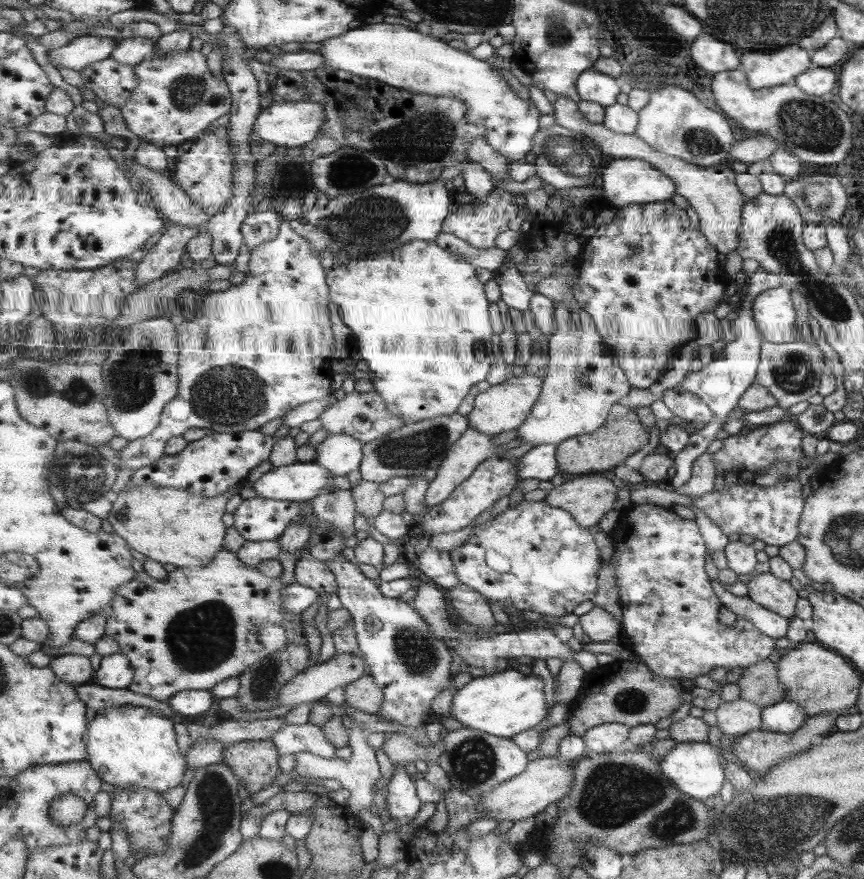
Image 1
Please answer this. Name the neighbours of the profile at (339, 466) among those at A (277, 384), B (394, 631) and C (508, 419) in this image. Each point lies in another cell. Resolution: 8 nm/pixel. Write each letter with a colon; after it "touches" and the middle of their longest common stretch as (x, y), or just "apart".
A: apart
B: apart
C: apart

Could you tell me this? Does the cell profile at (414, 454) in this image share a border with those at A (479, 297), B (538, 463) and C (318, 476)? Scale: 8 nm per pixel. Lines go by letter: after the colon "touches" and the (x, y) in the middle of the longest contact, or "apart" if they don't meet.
A: touches (431, 418)
B: apart
C: apart

